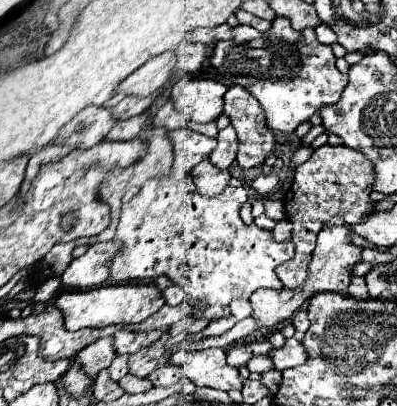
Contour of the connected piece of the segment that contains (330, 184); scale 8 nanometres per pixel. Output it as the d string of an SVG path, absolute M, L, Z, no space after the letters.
M323 145L313 151L313 155L297 167L295 179L285 193L285 213L293 223L293 245L295 257L289 263L277 267L277 277L283 281L287 289L299 287L307 277L307 263L313 255L313 247L317 241L317 233L331 217L345 217L349 223L361 223L367 215L375 211L375 203L371 201L373 191L373 163L355 149L345 145Z

